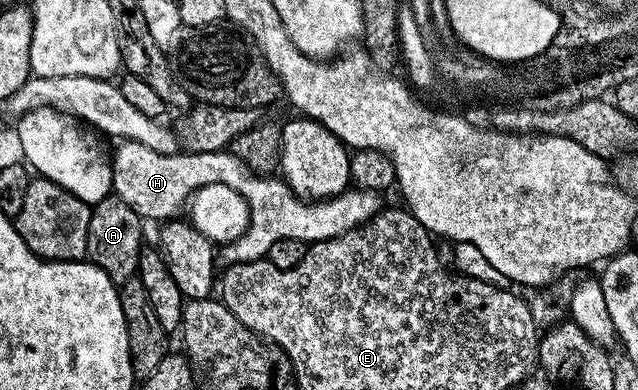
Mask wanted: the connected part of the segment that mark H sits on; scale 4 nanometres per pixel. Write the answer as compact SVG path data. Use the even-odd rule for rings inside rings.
M124 140L118 144L118 148L116 152L112 154L111 159L111 168L113 170L113 186L114 191L113 193L120 197L120 199L126 203L128 206L132 207L132 210L137 212L138 216L141 217L143 220L149 220L149 218L160 218L159 220L170 220L173 219L179 212L177 212L181 207L182 209L187 205L190 197L195 194L198 190L202 189L206 185L226 185L232 187L232 190L236 190L239 192L240 195L248 202L248 206L250 207L250 226L247 228L246 233L240 238L236 238L233 240L232 243L225 245L221 249L220 256L226 259L225 263L227 265L232 264L247 264L250 260L260 260L263 259L269 253L270 247L272 246L272 242L276 242L280 238L292 238L293 240L300 240L303 244L309 246L314 243L315 240L331 240L332 238L336 238L340 234L344 234L345 232L351 232L353 228L358 227L360 224L366 223L367 220L370 219L371 216L375 216L380 209L383 207L382 204L382 196L376 192L364 192L361 188L351 187L349 190L342 192L338 196L331 196L328 200L320 200L317 202L307 202L294 193L290 189L288 185L286 185L286 181L279 178L277 175L270 174L259 174L251 170L248 165L240 159L236 158L235 155L228 150L222 149L220 151L198 151L198 152L179 152L174 155L166 155L166 154L158 154L155 150L148 148L148 146L144 146L144 144L140 144L137 141L132 140Z

